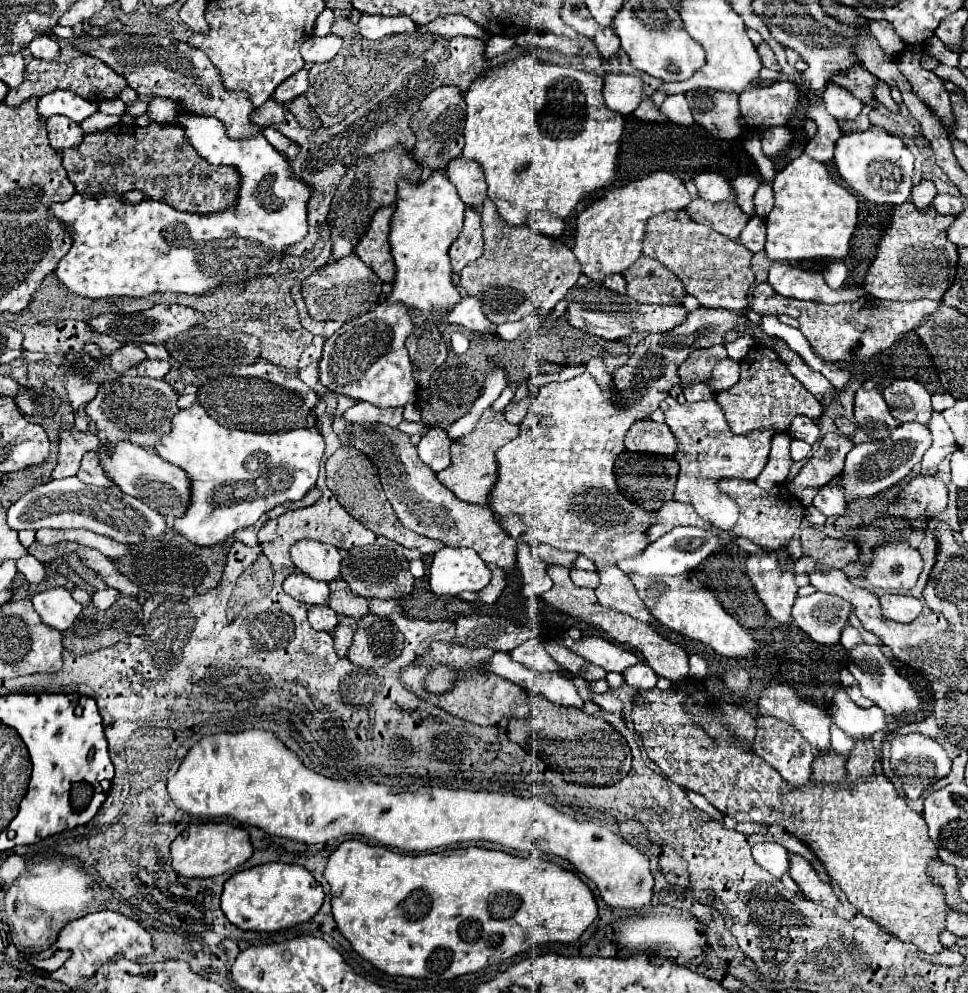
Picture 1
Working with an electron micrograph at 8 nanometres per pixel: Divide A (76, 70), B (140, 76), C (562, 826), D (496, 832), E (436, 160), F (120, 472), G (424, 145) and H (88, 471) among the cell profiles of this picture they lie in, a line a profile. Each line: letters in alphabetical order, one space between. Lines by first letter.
A
B
C D
E G
F
H

